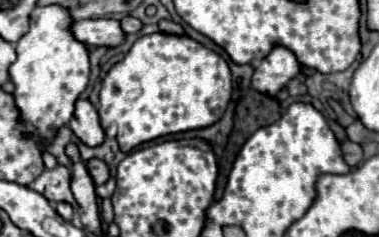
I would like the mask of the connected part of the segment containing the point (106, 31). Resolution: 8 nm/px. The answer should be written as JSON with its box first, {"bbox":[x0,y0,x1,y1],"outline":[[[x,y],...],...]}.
{"bbox":[71,19,123,47],"outline":[[[81,19],[71,23],[71,33],[79,43],[115,47],[123,43],[123,29],[115,19]]]}

